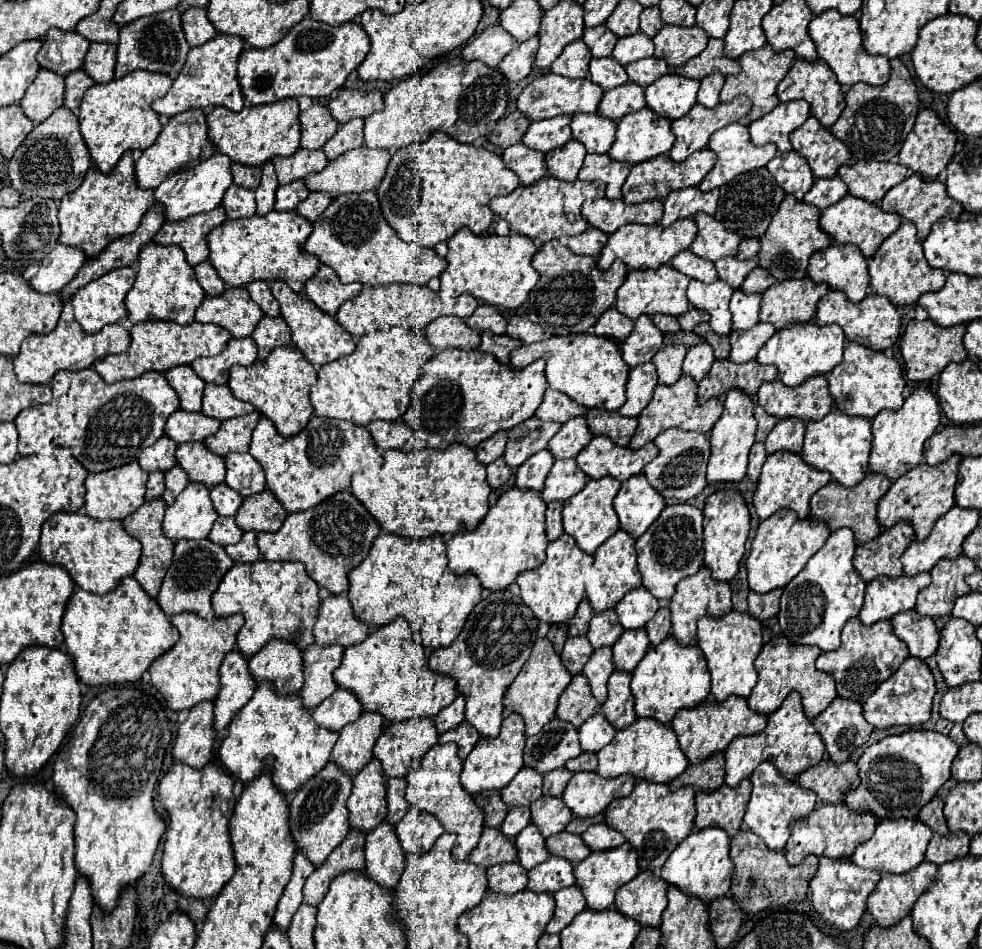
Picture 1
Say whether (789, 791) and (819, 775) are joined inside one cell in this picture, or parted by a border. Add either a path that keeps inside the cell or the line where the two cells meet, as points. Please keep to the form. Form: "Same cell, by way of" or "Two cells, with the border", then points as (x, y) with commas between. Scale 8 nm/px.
Two cells, with the border (796, 780), (802, 788), (811, 790), (817, 796), (817, 801)

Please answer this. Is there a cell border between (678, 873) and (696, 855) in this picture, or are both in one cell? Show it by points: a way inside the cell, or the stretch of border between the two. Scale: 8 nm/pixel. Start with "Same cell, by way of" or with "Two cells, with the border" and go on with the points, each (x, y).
Same cell, by way of (689, 862)

